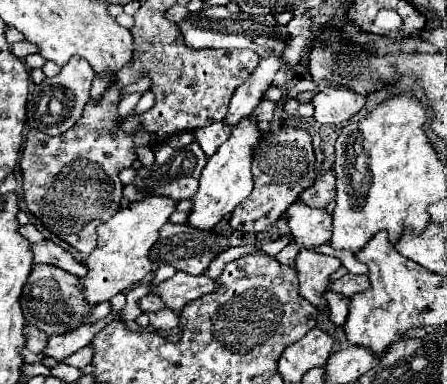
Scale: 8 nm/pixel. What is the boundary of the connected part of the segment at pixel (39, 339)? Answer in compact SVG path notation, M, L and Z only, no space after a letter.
M26 327L26 335L28 335L28 349L32 353L44 353L48 345L48 335L38 331L36 327Z

